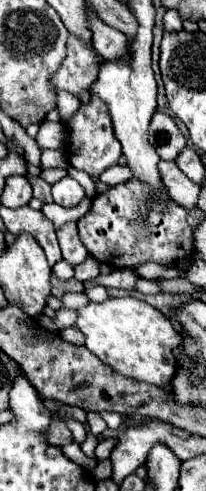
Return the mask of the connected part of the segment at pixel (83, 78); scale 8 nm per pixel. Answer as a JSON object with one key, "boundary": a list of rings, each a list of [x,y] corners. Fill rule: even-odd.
{"boundary":[[[70,34],[68,54],[60,70],[52,78],[56,90],[70,90],[72,94],[78,94],[80,90],[88,90],[92,86],[96,74],[98,74],[96,52]]]}

